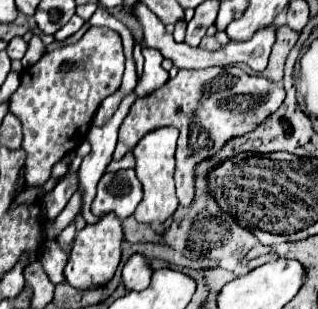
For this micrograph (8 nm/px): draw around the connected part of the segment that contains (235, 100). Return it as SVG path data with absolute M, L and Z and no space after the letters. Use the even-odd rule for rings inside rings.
M237 65L207 67L207 69L179 69L163 87L131 105L127 119L119 127L119 141L113 159L119 160L131 151L137 141L157 127L173 125L179 129L177 141L177 197L181 205L193 199L193 167L201 159L211 157L231 137L253 131L265 121L285 99L285 89L265 77L251 77ZM193 127L193 137L191 137Z

